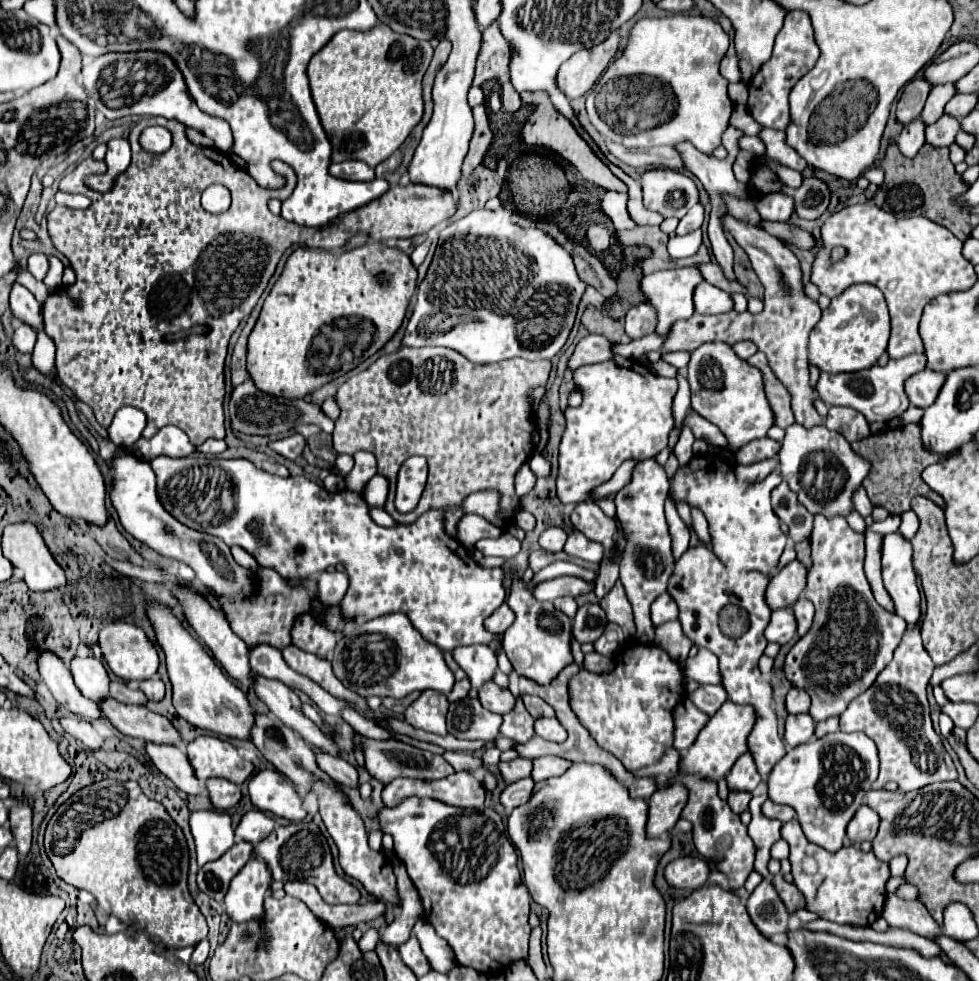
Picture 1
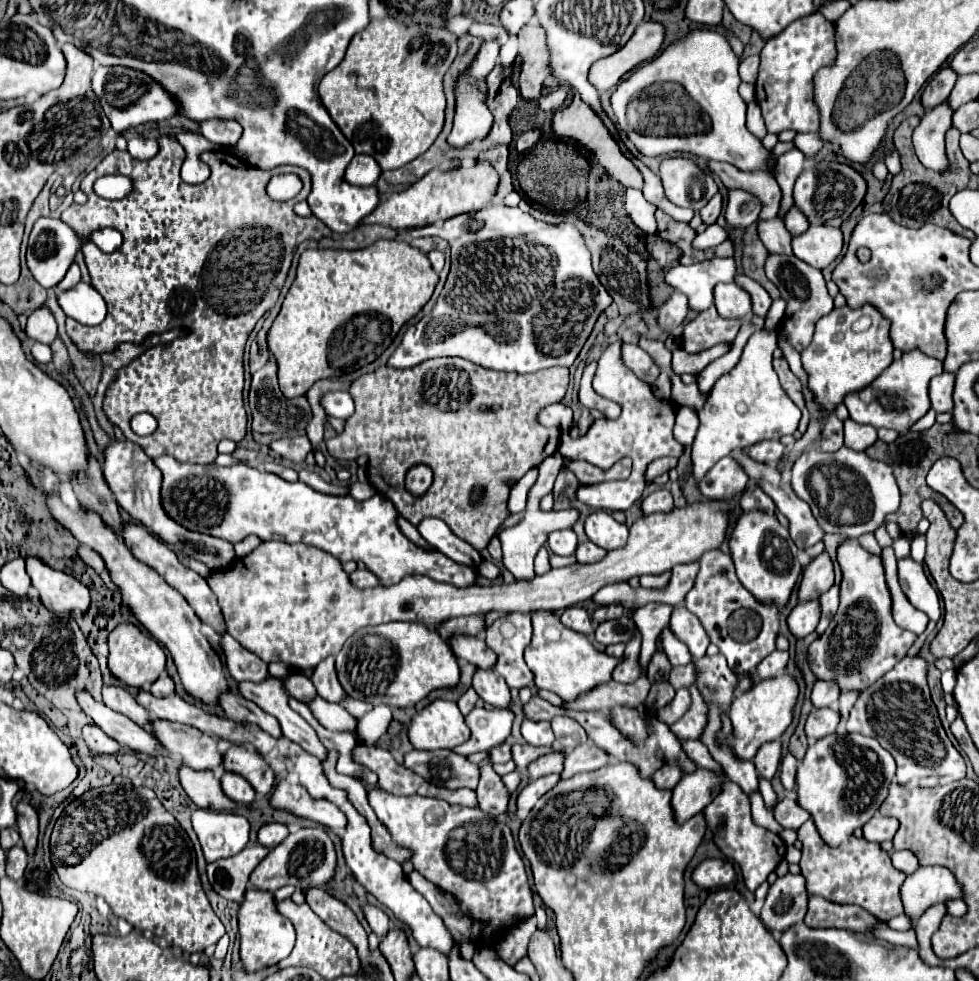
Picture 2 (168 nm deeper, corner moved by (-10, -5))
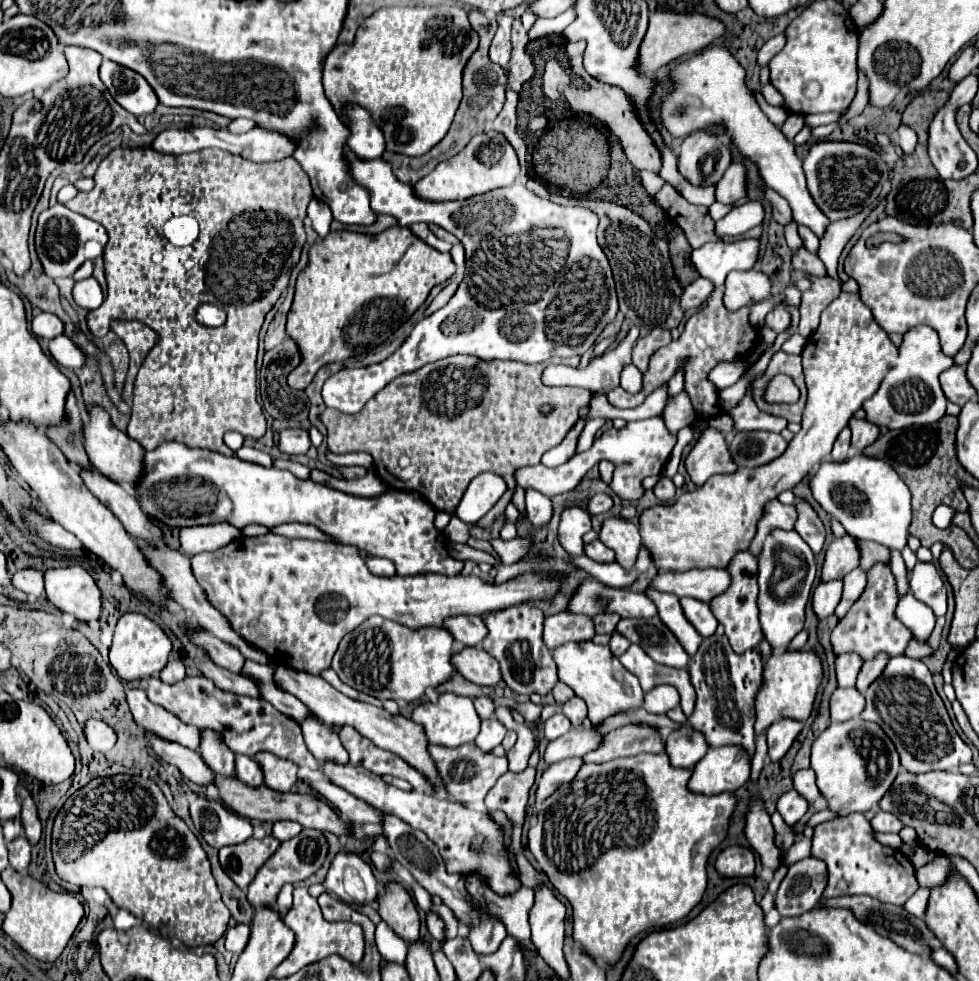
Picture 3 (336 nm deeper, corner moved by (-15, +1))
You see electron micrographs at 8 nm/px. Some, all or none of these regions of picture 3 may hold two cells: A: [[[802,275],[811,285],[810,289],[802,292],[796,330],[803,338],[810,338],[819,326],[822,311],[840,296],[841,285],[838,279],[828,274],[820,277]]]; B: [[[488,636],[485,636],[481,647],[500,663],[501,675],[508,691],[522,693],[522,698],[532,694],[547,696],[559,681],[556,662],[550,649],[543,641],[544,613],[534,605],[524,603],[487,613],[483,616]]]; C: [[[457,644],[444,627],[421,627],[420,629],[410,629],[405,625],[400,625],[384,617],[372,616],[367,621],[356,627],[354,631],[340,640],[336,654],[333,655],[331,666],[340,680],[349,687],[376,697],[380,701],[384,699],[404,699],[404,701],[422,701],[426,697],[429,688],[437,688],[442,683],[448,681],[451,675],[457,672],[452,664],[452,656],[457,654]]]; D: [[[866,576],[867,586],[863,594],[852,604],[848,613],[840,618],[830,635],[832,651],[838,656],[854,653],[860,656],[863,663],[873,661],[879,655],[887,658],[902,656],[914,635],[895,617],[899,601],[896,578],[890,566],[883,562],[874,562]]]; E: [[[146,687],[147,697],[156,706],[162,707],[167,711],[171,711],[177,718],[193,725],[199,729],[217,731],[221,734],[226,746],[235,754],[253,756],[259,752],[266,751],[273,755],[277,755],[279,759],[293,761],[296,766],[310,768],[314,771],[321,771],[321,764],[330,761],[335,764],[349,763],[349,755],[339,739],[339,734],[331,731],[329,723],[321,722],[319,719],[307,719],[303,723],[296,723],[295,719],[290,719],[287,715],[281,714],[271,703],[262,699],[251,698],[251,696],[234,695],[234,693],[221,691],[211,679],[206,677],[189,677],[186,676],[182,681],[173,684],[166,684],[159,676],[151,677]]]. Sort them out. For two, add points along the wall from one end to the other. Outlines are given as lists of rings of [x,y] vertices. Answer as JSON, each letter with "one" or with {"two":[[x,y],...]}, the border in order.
{"A":"one","B":"one","C":"one","D":"one","E":{"two":[[300,724],[303,741],[309,752],[320,764]]}}

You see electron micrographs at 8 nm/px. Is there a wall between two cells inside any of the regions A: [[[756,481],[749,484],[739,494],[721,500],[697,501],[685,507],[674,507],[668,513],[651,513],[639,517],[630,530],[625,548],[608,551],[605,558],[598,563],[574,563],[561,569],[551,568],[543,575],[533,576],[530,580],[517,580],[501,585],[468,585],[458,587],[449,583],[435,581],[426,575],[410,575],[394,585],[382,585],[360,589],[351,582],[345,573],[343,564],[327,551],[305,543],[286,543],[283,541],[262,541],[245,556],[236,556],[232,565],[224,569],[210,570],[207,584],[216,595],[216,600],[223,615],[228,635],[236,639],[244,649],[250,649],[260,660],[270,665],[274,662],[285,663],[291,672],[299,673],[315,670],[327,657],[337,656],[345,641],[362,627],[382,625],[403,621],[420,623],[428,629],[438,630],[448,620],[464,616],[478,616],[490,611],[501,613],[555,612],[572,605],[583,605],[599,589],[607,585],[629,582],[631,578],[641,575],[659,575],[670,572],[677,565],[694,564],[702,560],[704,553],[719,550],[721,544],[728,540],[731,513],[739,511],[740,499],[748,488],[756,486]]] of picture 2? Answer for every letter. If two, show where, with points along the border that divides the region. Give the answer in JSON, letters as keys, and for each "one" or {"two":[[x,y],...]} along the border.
{"A":"one"}

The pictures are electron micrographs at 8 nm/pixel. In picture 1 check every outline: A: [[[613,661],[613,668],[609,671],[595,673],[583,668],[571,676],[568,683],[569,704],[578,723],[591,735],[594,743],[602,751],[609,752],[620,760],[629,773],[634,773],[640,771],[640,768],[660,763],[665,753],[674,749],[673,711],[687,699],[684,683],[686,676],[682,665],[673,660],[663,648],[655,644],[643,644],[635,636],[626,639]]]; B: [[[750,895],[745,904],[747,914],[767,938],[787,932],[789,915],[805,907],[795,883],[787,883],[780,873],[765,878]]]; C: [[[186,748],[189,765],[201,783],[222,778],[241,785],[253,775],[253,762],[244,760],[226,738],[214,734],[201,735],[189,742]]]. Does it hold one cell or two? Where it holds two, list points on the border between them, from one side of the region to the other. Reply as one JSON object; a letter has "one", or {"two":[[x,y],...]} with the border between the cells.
{"A":"one","B":{"two":[[769,876],[769,884],[790,913]]},"C":"one"}

